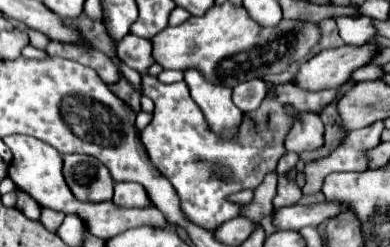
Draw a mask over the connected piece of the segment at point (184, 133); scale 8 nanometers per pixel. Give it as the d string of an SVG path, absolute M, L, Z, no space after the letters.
M132 33L122 37L116 43L118 57L132 69L142 75L142 93L148 95L156 109L150 125L140 133L140 139L148 151L152 165L172 183L180 197L180 209L188 221L196 223L202 229L216 229L220 223L238 217L238 203L228 203L226 197L230 193L238 193L242 189L256 189L262 183L268 171L276 169L278 159L284 155L284 135L292 123L292 117L284 113L284 105L296 107L296 111L312 109L316 113L322 111L334 97L334 89L326 91L300 91L294 85L276 85L276 97L266 97L260 109L246 113L240 125L236 139L220 139L208 131L204 123L204 115L192 101L188 93L186 81L178 83L160 83L156 77L148 77L146 69L152 61L152 45L148 39L140 39Z

